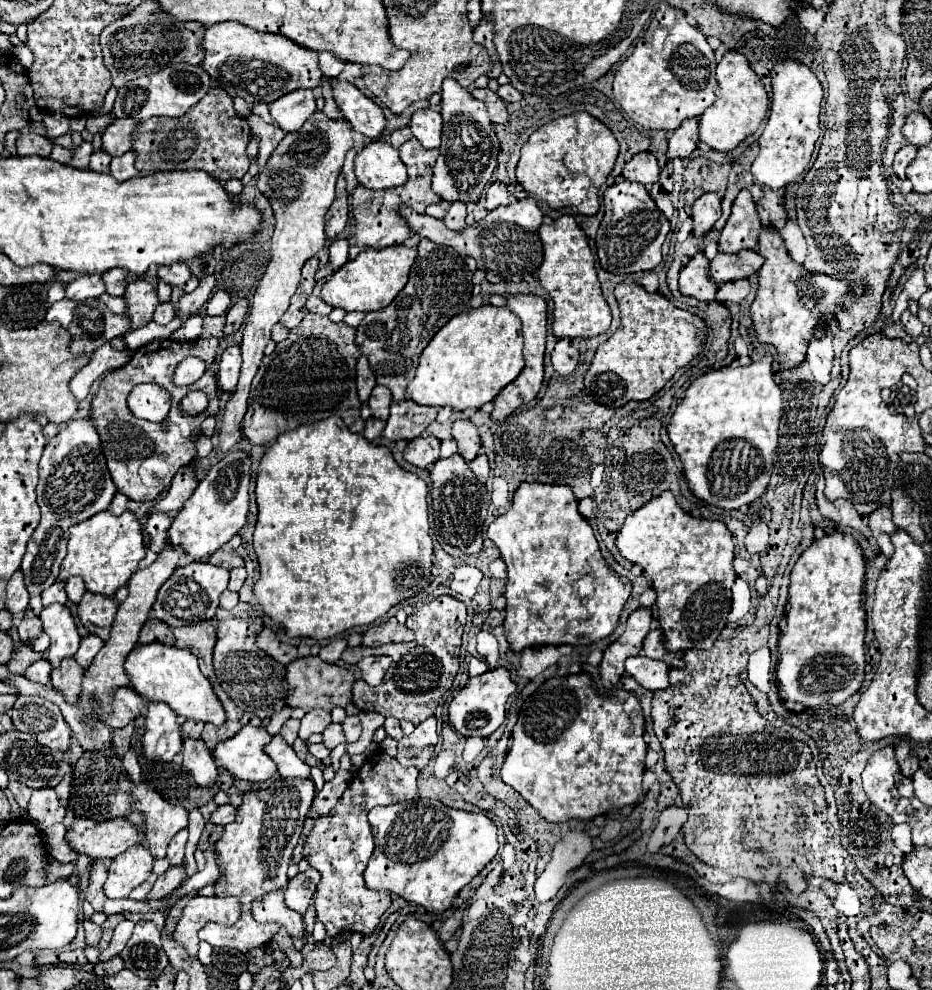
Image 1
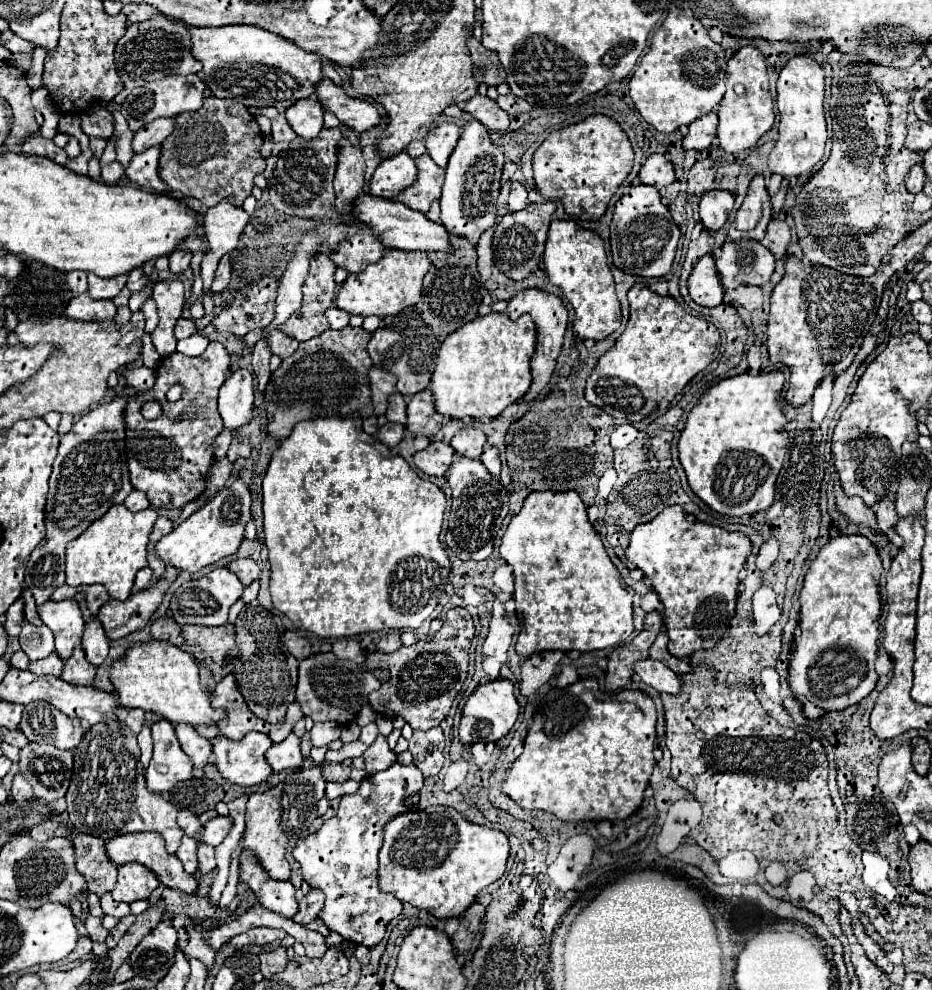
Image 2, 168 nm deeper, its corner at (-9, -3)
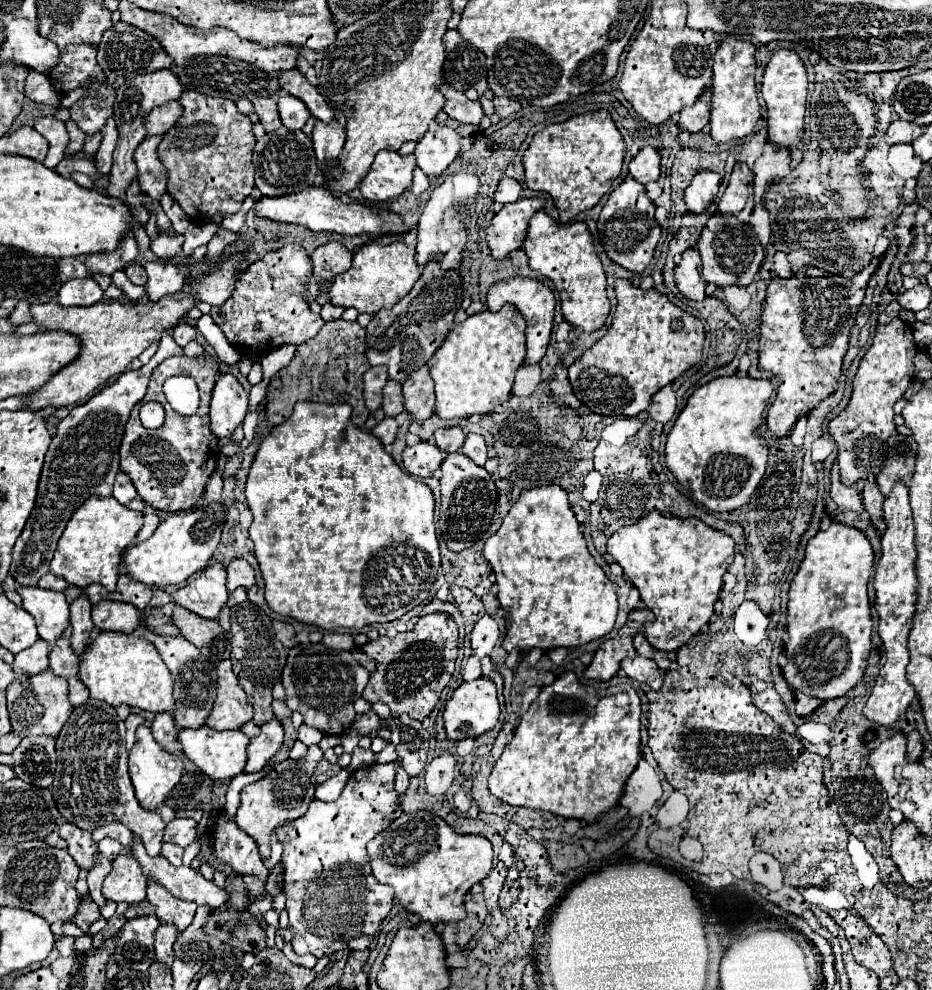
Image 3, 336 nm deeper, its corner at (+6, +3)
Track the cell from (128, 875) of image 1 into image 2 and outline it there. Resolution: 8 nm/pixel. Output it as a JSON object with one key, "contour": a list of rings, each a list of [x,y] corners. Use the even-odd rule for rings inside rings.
{"contour":[[[125,863],[119,867],[117,887],[111,891],[115,901],[133,903],[139,899],[149,899],[149,895],[159,887],[157,877],[151,877],[147,869],[139,863]]]}

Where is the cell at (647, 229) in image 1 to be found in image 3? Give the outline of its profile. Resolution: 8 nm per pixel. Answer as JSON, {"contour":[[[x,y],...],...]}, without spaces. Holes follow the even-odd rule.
{"contour":[[[626,177],[608,197],[606,205],[602,207],[600,219],[598,219],[598,235],[600,235],[600,243],[606,251],[606,255],[618,263],[620,267],[634,271],[634,273],[642,273],[652,257],[654,257],[654,249],[656,243],[660,239],[660,225],[654,219],[654,203],[648,199],[646,189],[642,183]]]}

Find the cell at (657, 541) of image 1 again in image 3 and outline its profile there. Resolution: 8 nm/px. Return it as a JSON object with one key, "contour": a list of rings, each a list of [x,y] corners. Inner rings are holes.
{"contour":[[[652,511],[640,519],[640,523],[620,527],[620,531],[608,539],[608,553],[624,569],[624,575],[628,575],[656,617],[644,625],[646,639],[658,651],[668,653],[680,649],[692,635],[708,625],[722,589],[722,575],[734,559],[734,539],[696,517],[682,519]]]}

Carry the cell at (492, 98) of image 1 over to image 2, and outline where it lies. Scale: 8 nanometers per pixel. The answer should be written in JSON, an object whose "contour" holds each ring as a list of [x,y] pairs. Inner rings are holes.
{"contour":[[[475,95],[473,99],[469,99],[465,105],[461,105],[465,113],[473,115],[477,121],[481,121],[487,129],[493,131],[505,131],[509,127],[509,115],[499,109],[499,105],[495,101],[491,101],[489,97],[481,97]]]}

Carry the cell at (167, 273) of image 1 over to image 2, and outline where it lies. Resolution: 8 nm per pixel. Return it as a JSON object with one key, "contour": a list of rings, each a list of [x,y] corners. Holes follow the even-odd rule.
{"contour":[[[187,247],[175,249],[175,253],[169,255],[169,269],[171,269],[171,273],[177,275],[177,273],[183,273],[185,269],[189,269],[191,257],[193,257],[193,253]]]}

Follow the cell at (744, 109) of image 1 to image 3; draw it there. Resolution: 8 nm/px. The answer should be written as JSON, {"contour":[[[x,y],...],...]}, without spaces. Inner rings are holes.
{"contour":[[[726,39],[720,43],[714,55],[714,77],[712,77],[712,111],[710,111],[710,135],[714,143],[728,143],[732,139],[742,139],[752,133],[756,121],[760,119],[760,103],[756,97],[756,61],[754,45],[744,39]]]}

